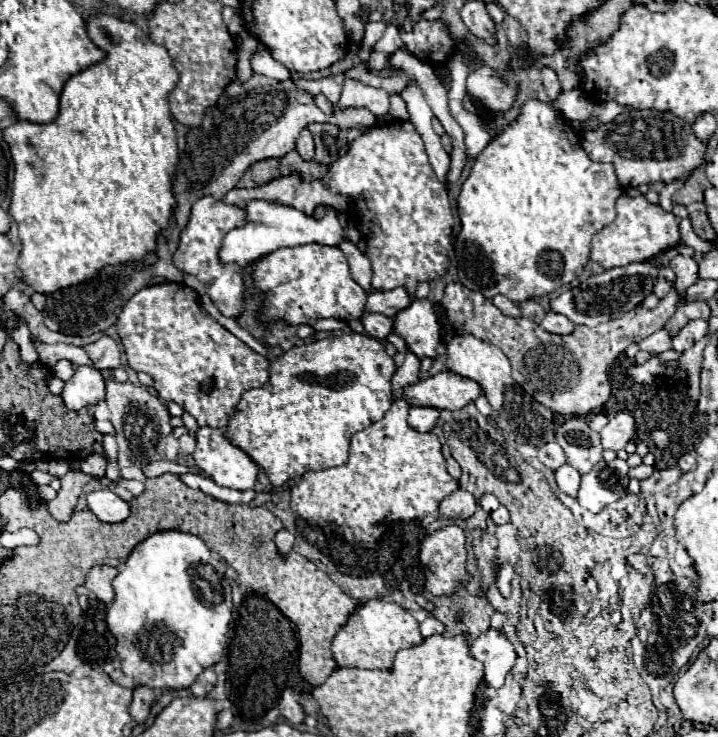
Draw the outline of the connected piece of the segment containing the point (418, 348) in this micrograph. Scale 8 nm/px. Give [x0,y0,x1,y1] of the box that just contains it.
[393,299,441,359]

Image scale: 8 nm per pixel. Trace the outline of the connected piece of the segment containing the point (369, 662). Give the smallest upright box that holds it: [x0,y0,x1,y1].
[333,599,423,669]

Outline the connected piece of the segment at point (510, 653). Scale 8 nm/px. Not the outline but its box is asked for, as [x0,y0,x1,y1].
[471,629,517,687]

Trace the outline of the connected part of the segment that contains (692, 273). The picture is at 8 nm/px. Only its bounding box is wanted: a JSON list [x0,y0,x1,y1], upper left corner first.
[671,255,697,293]

